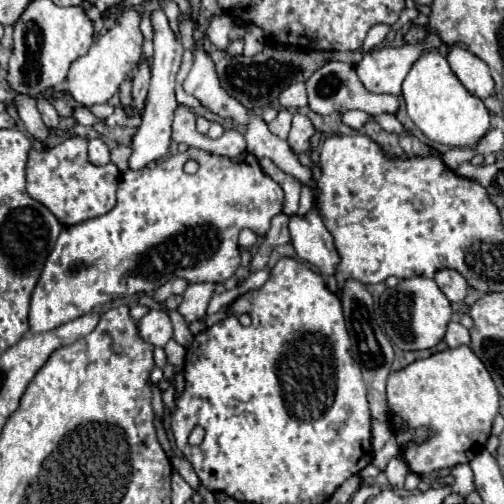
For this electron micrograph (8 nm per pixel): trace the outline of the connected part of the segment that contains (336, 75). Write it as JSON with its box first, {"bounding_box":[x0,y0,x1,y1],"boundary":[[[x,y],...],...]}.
{"bounding_box":[306,62,400,116],"boundary":[[[328,62],[320,70],[316,70],[310,80],[306,82],[308,90],[308,106],[316,114],[332,114],[332,112],[346,112],[346,110],[364,110],[370,116],[380,116],[380,114],[396,114],[400,110],[400,100],[398,96],[388,96],[388,94],[374,94],[364,88],[360,82],[356,70],[348,62]]]}

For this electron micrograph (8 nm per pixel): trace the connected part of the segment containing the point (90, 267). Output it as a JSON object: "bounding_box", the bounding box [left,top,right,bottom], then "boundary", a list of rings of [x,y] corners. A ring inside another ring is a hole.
{"bounding_box":[32,148,284,334],"boundary":[[[188,148],[186,152],[174,154],[168,160],[158,162],[156,168],[124,172],[116,198],[118,202],[110,212],[74,226],[66,226],[60,232],[32,294],[32,334],[54,330],[110,300],[140,292],[154,292],[172,278],[186,278],[188,282],[224,282],[232,278],[240,266],[236,244],[238,232],[250,228],[256,236],[266,236],[272,218],[282,212],[284,204],[282,188],[262,172],[256,156],[244,152],[228,158],[200,148]],[[188,158],[198,160],[200,168],[196,174],[184,172],[182,166]]]}

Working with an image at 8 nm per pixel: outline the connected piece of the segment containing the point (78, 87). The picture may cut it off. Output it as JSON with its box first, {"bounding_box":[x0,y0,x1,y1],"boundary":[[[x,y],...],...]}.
{"bounding_box":[66,8,144,108],"boundary":[[[132,8],[124,10],[122,18],[116,20],[114,28],[102,34],[84,56],[72,62],[70,72],[66,76],[66,88],[68,88],[68,94],[78,104],[86,108],[94,104],[106,104],[118,92],[118,86],[126,78],[126,74],[138,66],[138,62],[142,60],[142,40],[144,40],[138,28],[138,22],[140,22],[140,16],[136,10]]]}

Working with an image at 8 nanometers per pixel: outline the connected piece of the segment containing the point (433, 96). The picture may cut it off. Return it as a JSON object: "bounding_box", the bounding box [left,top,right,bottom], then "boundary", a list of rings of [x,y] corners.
{"bounding_box":[402,52,490,148],"boundary":[[[424,52],[402,84],[402,98],[406,102],[408,116],[424,132],[426,138],[450,148],[474,146],[490,128],[490,114],[484,102],[472,96],[452,72],[448,60],[440,52]]]}

